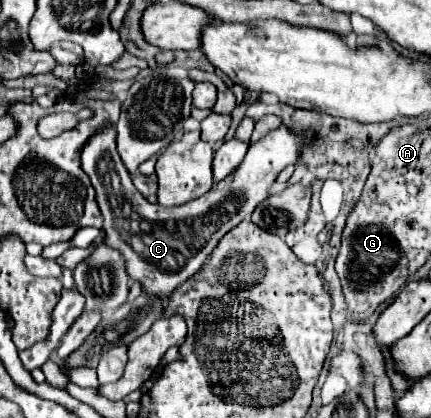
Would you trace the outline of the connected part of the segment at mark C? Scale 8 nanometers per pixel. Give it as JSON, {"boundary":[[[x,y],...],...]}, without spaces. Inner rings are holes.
{"boundary":[[[279,126],[277,130],[269,132],[265,138],[261,138],[259,142],[249,146],[247,156],[241,162],[241,168],[237,168],[237,172],[233,176],[229,176],[229,180],[217,182],[207,194],[203,194],[201,198],[197,198],[193,202],[187,202],[187,204],[181,204],[181,206],[173,206],[173,208],[161,208],[157,204],[147,202],[137,192],[137,188],[133,186],[131,176],[125,170],[125,166],[121,164],[121,158],[117,154],[115,136],[117,136],[115,128],[101,128],[101,132],[97,132],[97,136],[93,136],[93,140],[89,140],[89,144],[85,144],[85,148],[81,152],[81,162],[83,162],[81,166],[91,178],[91,184],[93,184],[93,188],[97,192],[99,208],[101,208],[103,218],[105,218],[105,224],[103,224],[105,240],[103,242],[109,248],[115,248],[115,250],[121,252],[129,278],[141,282],[143,294],[147,294],[151,298],[161,298],[161,300],[169,298],[169,294],[179,284],[189,280],[201,268],[201,264],[205,262],[209,252],[213,252],[213,248],[221,240],[221,236],[225,236],[233,226],[237,226],[239,222],[243,222],[245,218],[251,216],[251,212],[257,208],[257,204],[261,204],[269,196],[269,188],[275,182],[277,174],[285,166],[297,164],[301,150],[311,140],[311,138],[305,138],[305,136],[289,134],[289,130],[285,126]]]}

